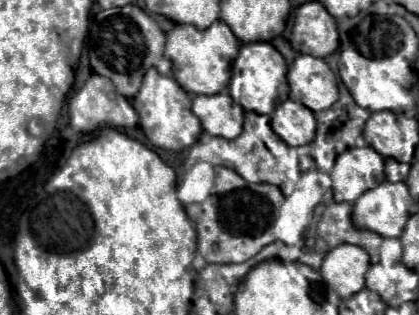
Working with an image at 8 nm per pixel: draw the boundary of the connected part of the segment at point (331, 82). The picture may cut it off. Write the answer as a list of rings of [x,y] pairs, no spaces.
[[[299,55],[289,67],[287,81],[291,101],[309,107],[311,111],[329,109],[337,99],[337,77],[323,59]]]

